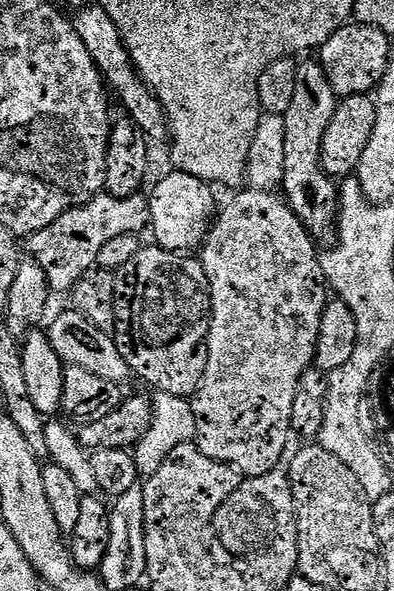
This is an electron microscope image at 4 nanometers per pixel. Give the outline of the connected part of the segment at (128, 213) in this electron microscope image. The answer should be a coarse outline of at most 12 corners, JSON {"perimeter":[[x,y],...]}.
{"perimeter":[[101,192],[27,235],[49,291],[70,292],[149,199]]}

